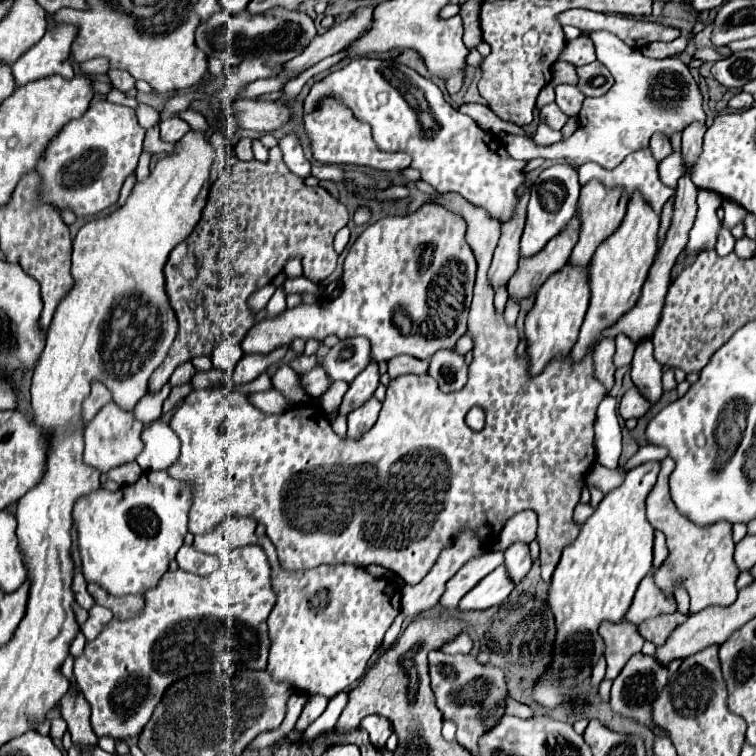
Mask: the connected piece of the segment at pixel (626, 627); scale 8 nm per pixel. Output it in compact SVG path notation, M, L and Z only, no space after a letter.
M602 622L598 628L598 634L604 640L606 652L606 680L614 680L618 676L618 672L622 672L622 666L630 660L630 656L634 656L636 652L642 650L642 636L638 634L634 624L628 622L618 622L618 624L610 624L610 622Z

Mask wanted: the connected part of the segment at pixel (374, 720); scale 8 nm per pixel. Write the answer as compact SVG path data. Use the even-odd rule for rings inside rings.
M366 716L360 726L370 734L370 740L374 742L376 748L382 748L388 740L388 736L392 734L392 724L382 718L382 716Z

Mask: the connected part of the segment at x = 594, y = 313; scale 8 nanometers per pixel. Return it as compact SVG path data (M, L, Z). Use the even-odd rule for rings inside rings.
M634 192L628 202L628 212L614 232L614 236L606 238L598 250L594 252L590 260L590 308L586 312L584 324L580 328L578 342L572 348L572 360L582 360L588 346L594 344L602 330L606 330L610 324L614 324L626 310L634 308L636 300L640 298L642 284L648 276L648 270L654 262L654 256L658 252L658 228L660 228L660 214L656 214L644 200L640 192Z

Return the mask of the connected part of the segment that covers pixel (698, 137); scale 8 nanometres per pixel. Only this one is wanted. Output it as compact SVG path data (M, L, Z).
M694 122L684 130L684 134L682 134L682 156L688 162L696 160L698 154L702 152L704 132L706 132L706 124L702 124L702 122Z

